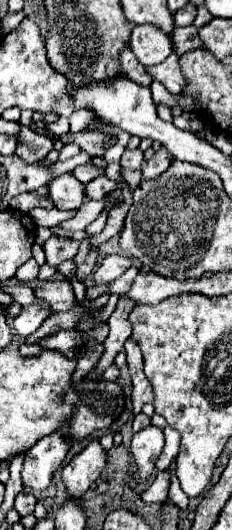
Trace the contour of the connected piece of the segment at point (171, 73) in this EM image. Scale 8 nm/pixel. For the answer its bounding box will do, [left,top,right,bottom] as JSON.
[146,53,184,93]

